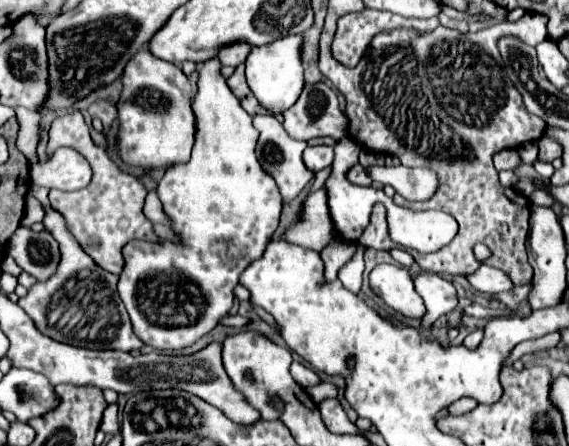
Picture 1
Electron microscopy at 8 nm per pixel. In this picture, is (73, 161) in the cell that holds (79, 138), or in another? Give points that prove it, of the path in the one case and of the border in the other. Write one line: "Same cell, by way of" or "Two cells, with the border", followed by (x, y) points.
Two cells, with the border (49, 190), (77, 191), (87, 187), (88, 183), (92, 180), (92, 167), (79, 151), (71, 147), (60, 147), (50, 154)

